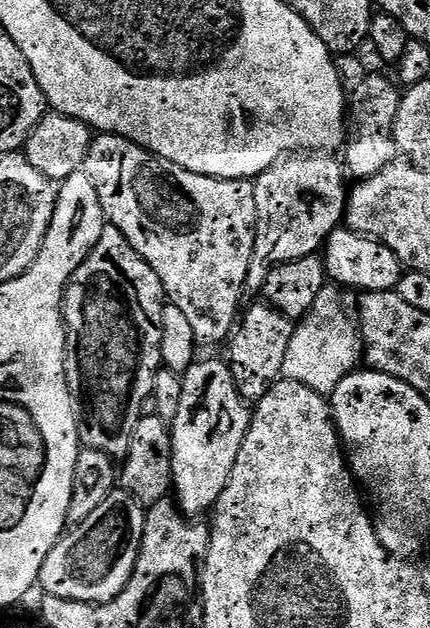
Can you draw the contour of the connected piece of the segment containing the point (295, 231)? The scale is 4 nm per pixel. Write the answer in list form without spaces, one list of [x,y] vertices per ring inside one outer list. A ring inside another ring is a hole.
[[[293,154],[254,180],[257,233],[251,270],[247,270],[246,293],[264,293],[270,268],[287,260],[312,256],[342,223],[347,199],[346,169],[333,154]]]

